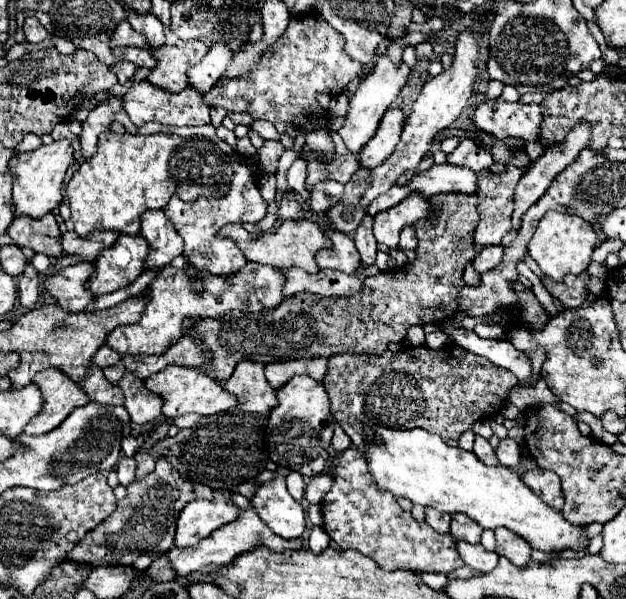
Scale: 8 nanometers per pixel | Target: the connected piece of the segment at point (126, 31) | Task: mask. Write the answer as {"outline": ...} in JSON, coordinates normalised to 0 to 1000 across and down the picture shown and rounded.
{"outline":[[[196,35],[196,38],[190,38],[190,42],[187,42],[187,48],[184,48],[181,62],[177,62],[177,78],[190,78],[190,75],[238,78],[238,68],[235,68],[225,55],[212,52],[212,48],[206,45],[206,35]]]}

